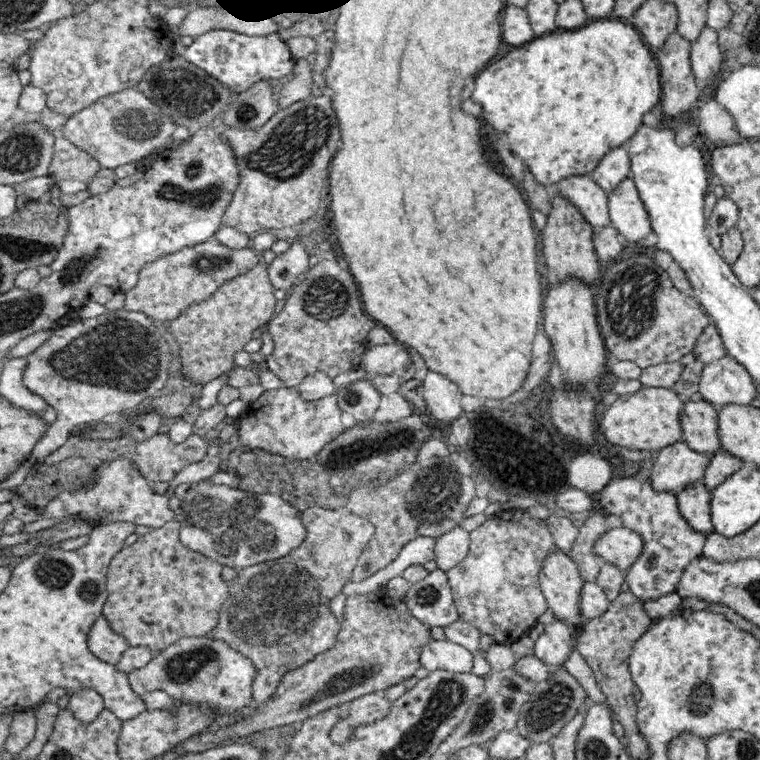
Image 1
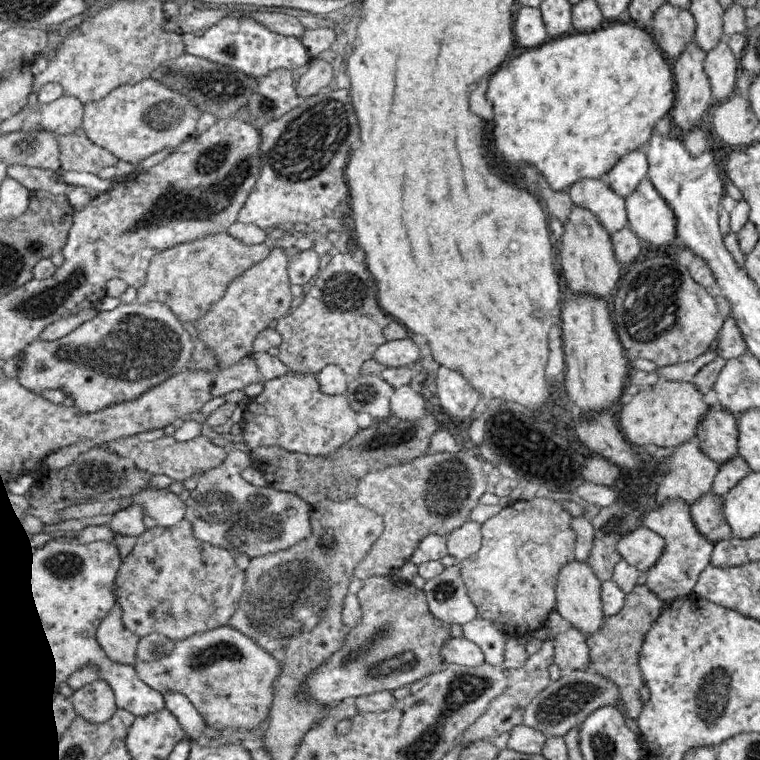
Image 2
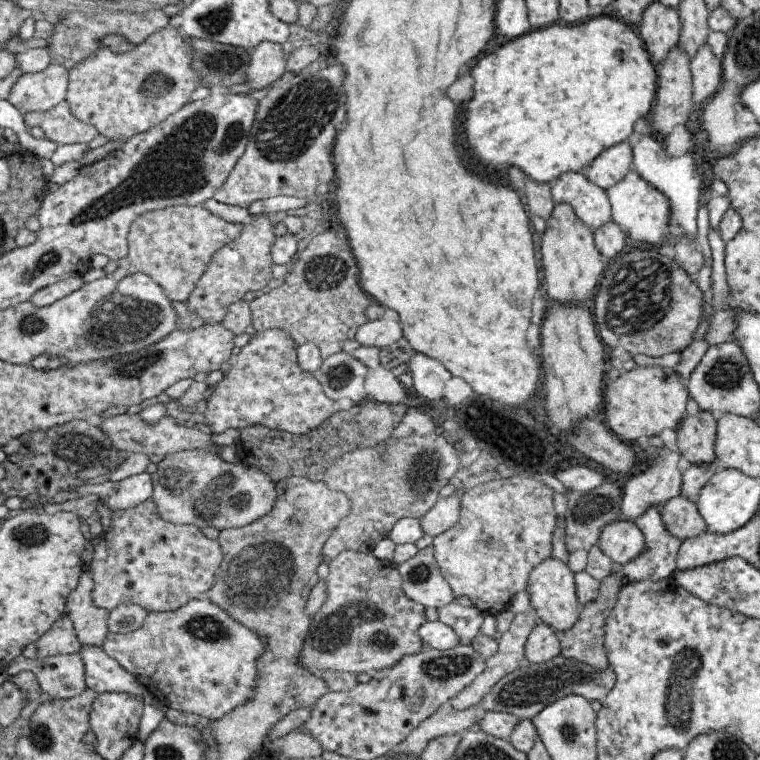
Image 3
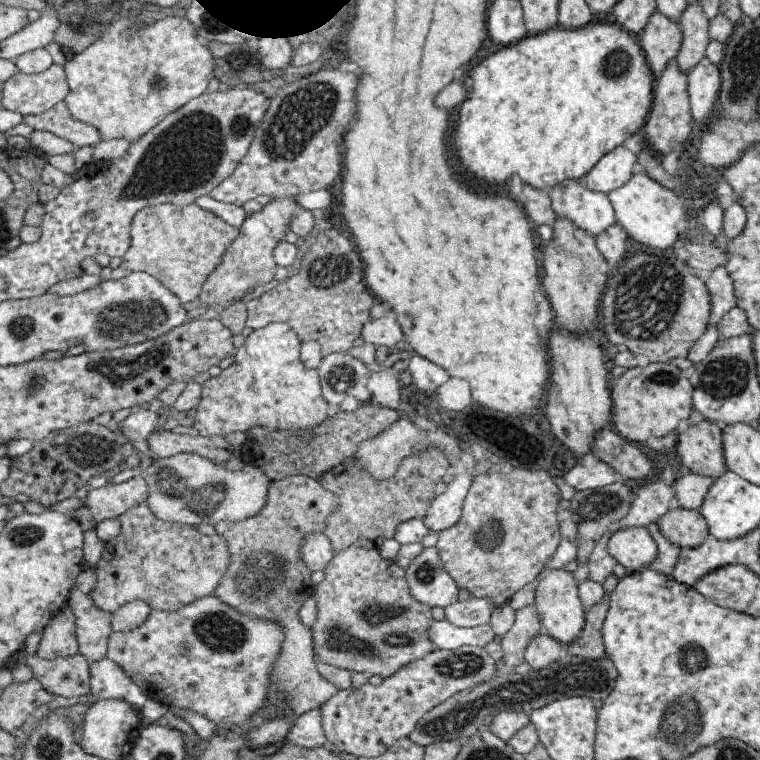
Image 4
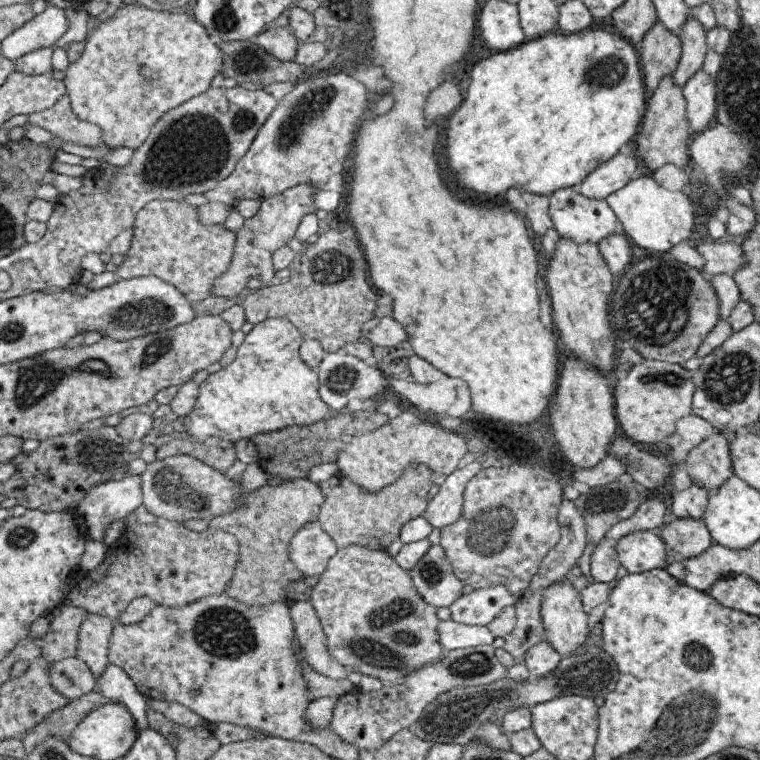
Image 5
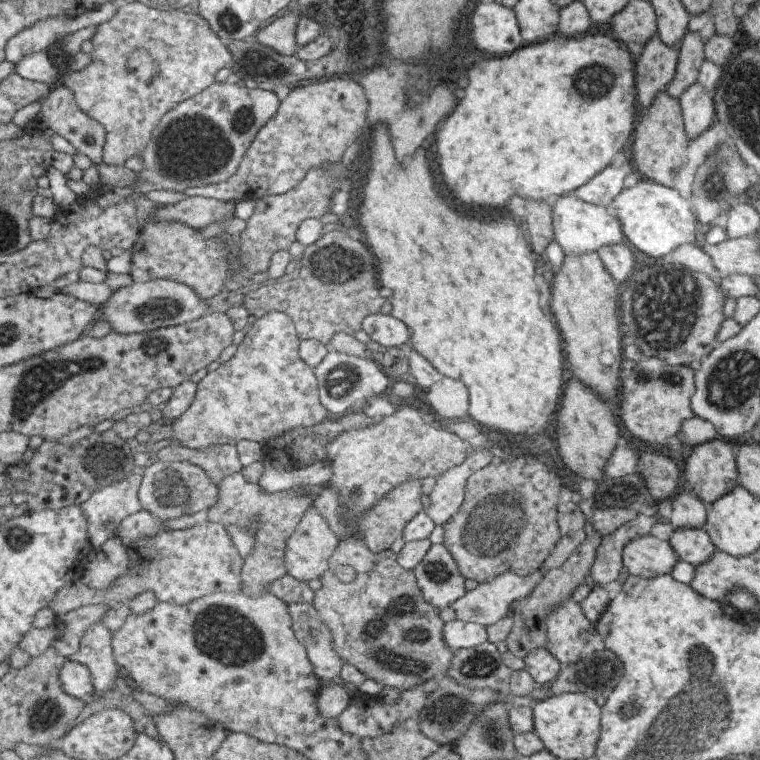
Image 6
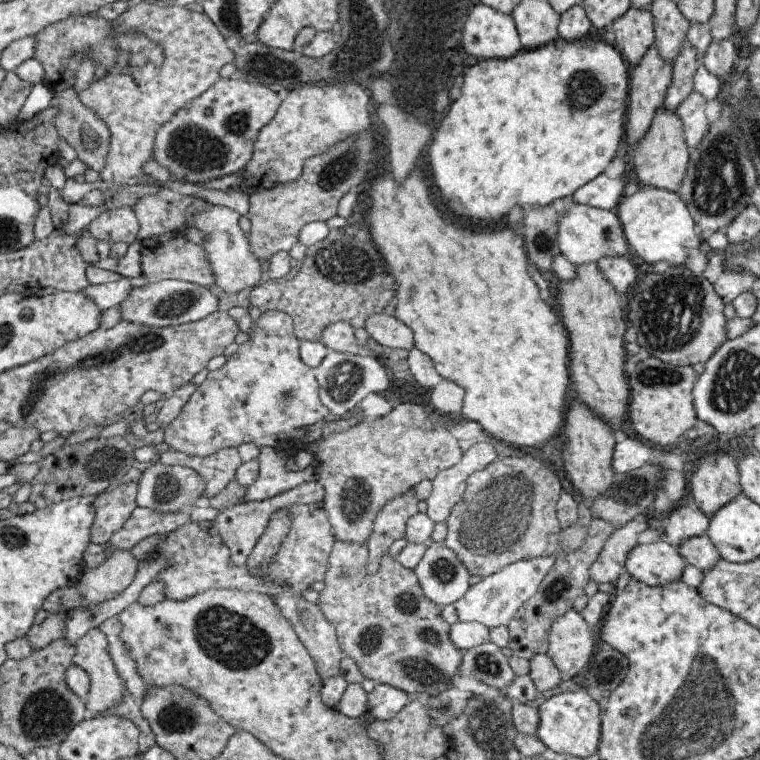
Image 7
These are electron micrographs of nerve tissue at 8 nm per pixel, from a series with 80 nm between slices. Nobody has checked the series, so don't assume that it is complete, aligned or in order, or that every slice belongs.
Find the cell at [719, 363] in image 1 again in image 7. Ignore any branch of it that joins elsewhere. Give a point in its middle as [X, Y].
[729, 395]

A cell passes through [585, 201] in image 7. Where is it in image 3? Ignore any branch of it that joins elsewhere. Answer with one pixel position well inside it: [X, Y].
[611, 164]

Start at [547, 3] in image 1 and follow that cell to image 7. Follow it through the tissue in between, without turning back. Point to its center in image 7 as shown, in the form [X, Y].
[536, 21]

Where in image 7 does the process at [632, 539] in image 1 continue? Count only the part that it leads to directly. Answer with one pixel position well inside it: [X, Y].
[656, 564]

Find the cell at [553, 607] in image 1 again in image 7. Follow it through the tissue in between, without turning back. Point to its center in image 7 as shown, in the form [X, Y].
[570, 642]

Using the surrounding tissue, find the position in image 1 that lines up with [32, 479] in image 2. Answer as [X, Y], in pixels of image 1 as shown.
[20, 486]

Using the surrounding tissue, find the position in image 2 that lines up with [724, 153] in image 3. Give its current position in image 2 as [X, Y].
[743, 162]

